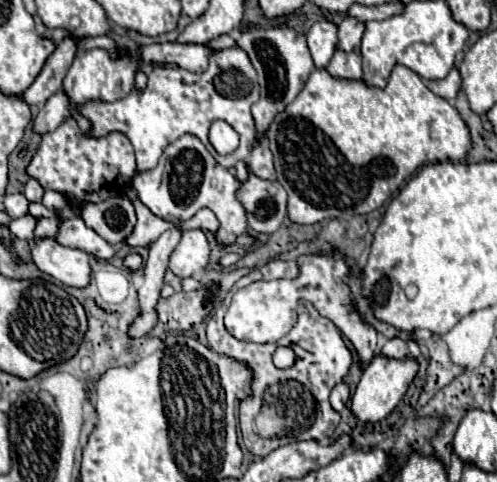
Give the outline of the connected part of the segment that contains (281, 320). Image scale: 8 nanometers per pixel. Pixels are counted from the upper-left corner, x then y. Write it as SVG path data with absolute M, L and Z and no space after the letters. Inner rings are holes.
M341 252L333 254L307 254L297 260L299 264L299 276L293 280L269 280L265 284L249 284L247 288L241 288L225 314L225 326L227 330L247 342L277 342L281 336L285 336L293 324L297 322L297 305L301 299L309 300L315 304L321 316L329 318L357 348L357 354L361 360L371 362L377 350L377 330L367 324L359 310L353 308L351 300L351 288L345 282L345 276L349 276L349 264L343 258Z

